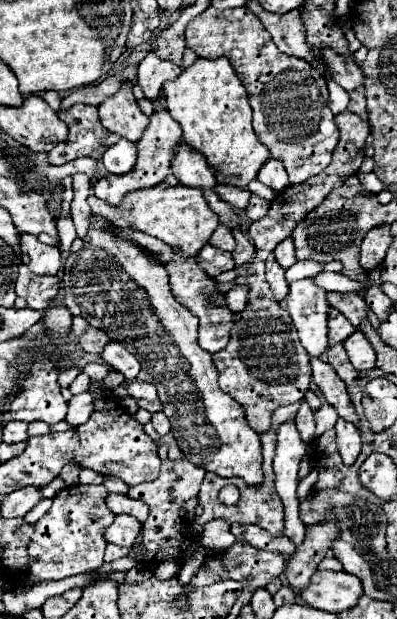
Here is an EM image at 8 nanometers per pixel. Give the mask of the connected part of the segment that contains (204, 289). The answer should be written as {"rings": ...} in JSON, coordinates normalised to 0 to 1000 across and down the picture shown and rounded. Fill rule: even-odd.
{"rings":[[[436,404],[436,420],[426,426],[416,426],[416,433],[426,436],[431,468],[436,468],[441,481],[501,514],[501,556],[511,559],[511,565],[521,565],[531,572],[562,565],[567,556],[577,553],[577,533],[587,530],[592,507],[577,498],[567,498],[567,478],[542,472],[542,452],[526,449],[496,430],[491,417],[466,417],[466,414],[456,414],[451,404]]]}

